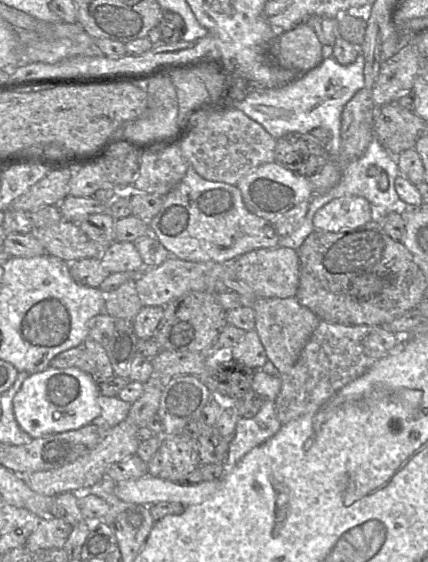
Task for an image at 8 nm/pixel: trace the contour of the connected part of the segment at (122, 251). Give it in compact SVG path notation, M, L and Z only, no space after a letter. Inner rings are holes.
M113 241L104 249L100 262L109 273L141 273L144 269L142 258L133 242Z

